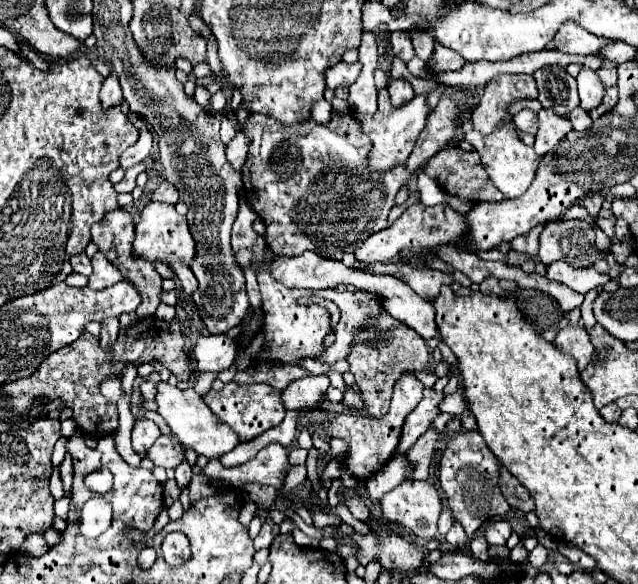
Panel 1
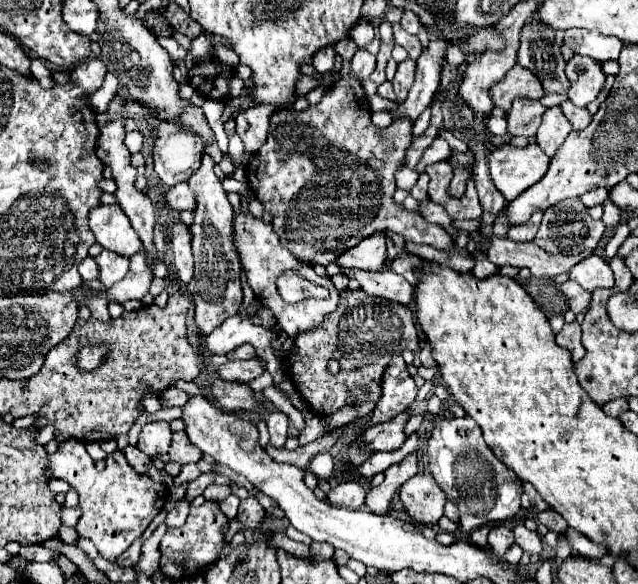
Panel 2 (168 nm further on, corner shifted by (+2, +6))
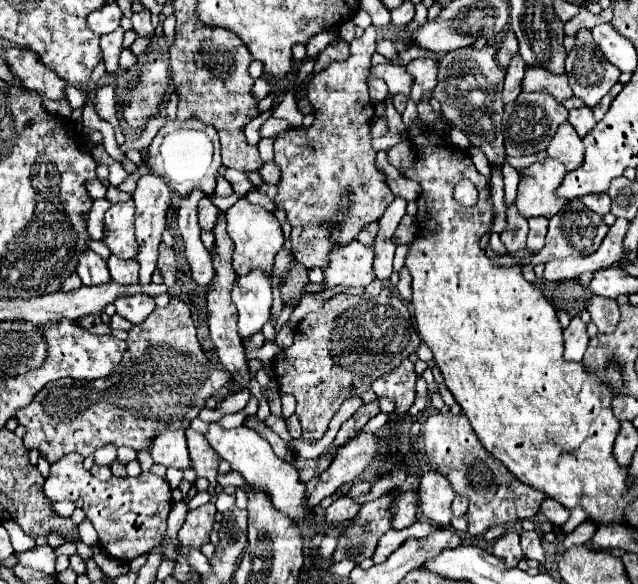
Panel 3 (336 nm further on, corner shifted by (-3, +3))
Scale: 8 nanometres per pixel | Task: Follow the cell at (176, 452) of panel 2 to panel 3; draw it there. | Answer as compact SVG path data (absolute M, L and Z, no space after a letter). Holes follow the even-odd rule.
M185 430L185 434L187 434L191 466L195 468L199 478L207 478L213 484L217 478L217 466L221 458L215 456L215 452L211 452L211 446L207 444L207 440L203 440L203 434L193 430Z

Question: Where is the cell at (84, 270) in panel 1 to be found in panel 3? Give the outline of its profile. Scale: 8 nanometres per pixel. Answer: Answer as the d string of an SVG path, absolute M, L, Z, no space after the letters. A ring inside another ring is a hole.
M135 294L135 296L125 296L125 298L117 296L117 300L113 304L117 308L117 314L131 320L131 324L143 322L147 318L147 314L151 314L155 310L155 298L145 296L145 294Z

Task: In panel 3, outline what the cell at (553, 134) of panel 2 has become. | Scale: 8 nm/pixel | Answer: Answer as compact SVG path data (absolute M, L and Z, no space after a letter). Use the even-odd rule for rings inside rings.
M569 122L559 124L555 136L549 140L547 154L565 164L567 170L579 166L583 162L583 142Z

